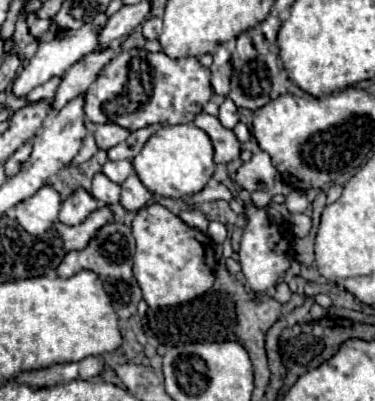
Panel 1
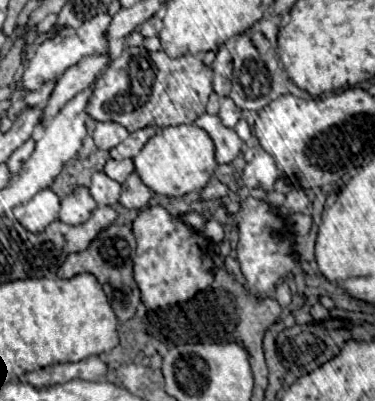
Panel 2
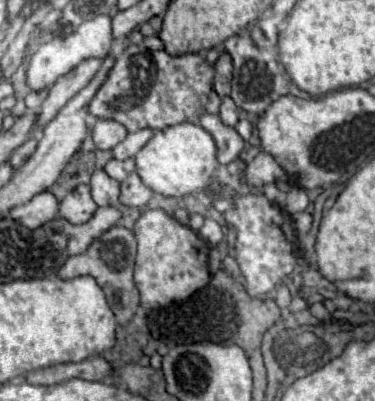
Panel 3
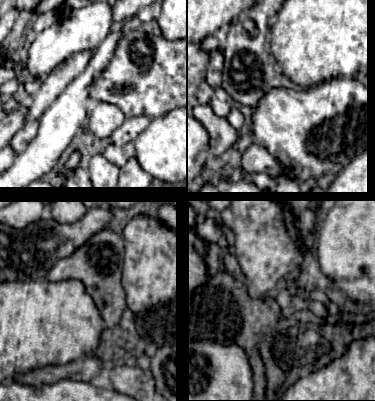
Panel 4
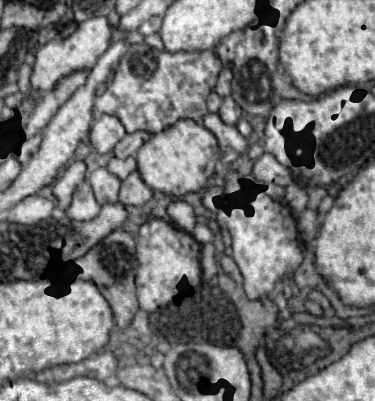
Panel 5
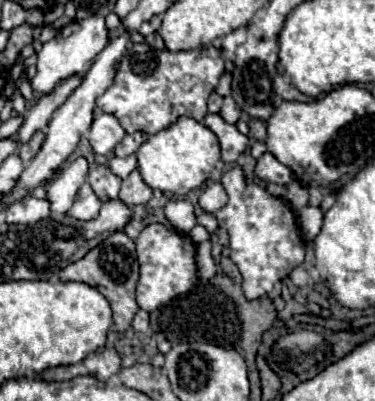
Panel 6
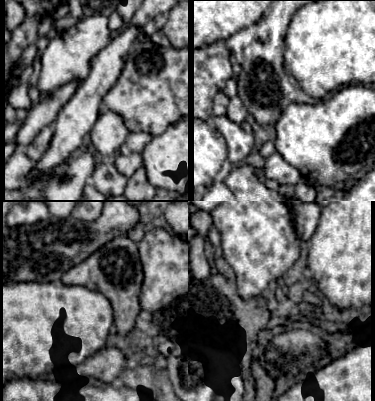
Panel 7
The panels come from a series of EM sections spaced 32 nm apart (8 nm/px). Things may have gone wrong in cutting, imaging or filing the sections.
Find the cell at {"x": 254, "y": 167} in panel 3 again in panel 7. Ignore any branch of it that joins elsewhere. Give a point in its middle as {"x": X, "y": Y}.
{"x": 275, "y": 168}

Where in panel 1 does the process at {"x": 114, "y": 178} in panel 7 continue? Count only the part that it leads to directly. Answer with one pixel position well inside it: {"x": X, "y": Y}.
{"x": 107, "y": 193}

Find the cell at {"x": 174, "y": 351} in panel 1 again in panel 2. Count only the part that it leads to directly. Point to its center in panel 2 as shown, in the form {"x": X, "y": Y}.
{"x": 216, "y": 380}

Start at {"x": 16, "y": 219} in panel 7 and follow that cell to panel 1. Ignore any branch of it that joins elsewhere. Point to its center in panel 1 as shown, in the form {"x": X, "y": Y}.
{"x": 37, "y": 215}

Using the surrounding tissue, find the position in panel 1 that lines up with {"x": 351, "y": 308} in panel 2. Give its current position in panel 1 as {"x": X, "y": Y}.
{"x": 351, "y": 308}

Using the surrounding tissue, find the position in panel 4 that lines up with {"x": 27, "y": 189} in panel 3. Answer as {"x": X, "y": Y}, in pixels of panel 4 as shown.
{"x": 25, "y": 175}

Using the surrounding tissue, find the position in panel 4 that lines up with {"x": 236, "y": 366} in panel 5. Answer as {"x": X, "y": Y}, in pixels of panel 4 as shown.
{"x": 237, "y": 365}

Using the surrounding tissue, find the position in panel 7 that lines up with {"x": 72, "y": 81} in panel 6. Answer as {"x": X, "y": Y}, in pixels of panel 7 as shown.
{"x": 76, "y": 80}

